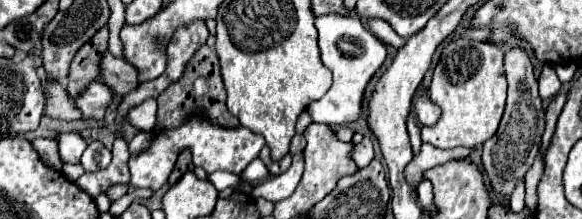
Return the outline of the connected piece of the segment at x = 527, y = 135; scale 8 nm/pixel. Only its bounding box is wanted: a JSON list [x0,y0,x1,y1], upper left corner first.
[483,47,545,201]

